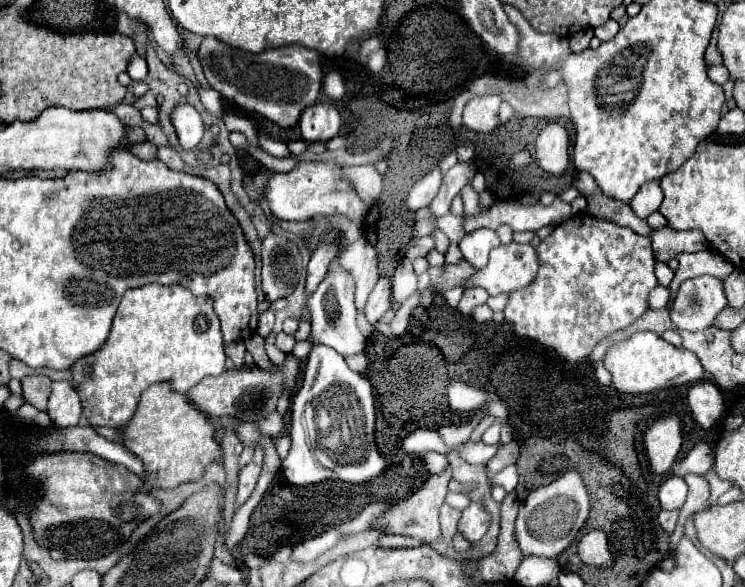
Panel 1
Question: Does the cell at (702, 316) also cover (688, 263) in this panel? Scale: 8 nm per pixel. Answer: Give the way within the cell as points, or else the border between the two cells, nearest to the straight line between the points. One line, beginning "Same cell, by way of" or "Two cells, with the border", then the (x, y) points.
Two cells, with the border (669, 313), (683, 281), (707, 275), (720, 279)

